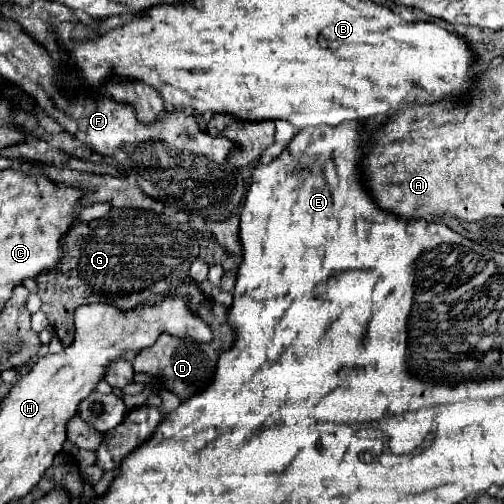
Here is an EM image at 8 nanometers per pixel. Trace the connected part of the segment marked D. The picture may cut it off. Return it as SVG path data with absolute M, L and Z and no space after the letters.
M181 283L181 287L177 289L177 295L187 295L189 305L197 311L197 315L201 315L209 327L213 327L213 341L207 345L195 343L191 339L179 339L179 337L171 337L171 335L161 335L157 339L157 343L149 349L143 349L141 353L135 355L133 359L133 369L135 373L147 373L151 377L157 377L163 381L163 385L175 393L181 401L193 397L195 393L201 393L201 389L205 389L213 375L215 375L215 367L217 367L217 359L223 351L231 349L235 343L235 329L231 329L227 325L227 307L219 307L215 305L211 299L207 299L199 287L195 283Z

